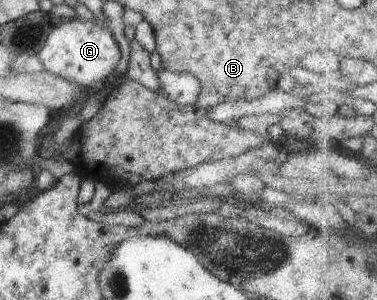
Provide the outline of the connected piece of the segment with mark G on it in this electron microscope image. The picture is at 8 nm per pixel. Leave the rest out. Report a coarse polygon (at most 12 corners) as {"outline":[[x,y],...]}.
{"outline":[[74,18],[35,56],[52,76],[92,87],[120,50],[107,27]]}

